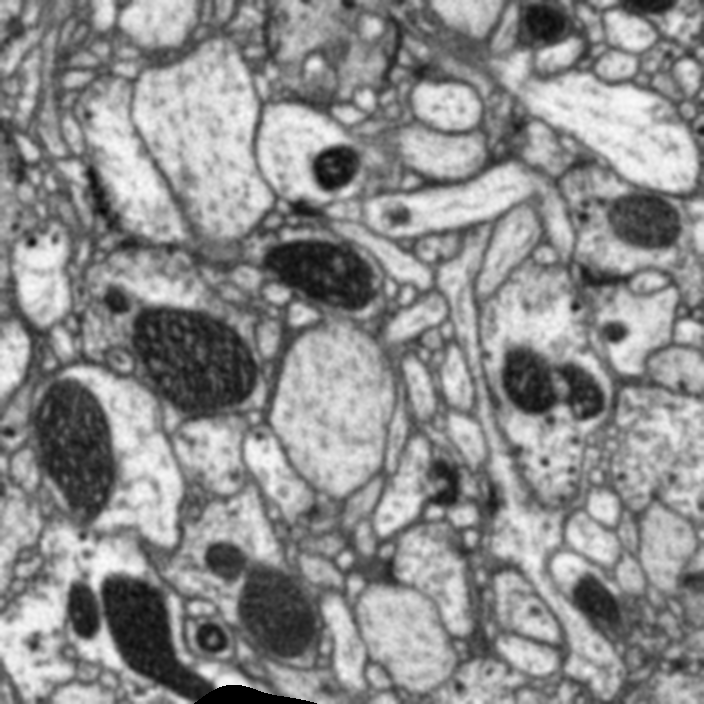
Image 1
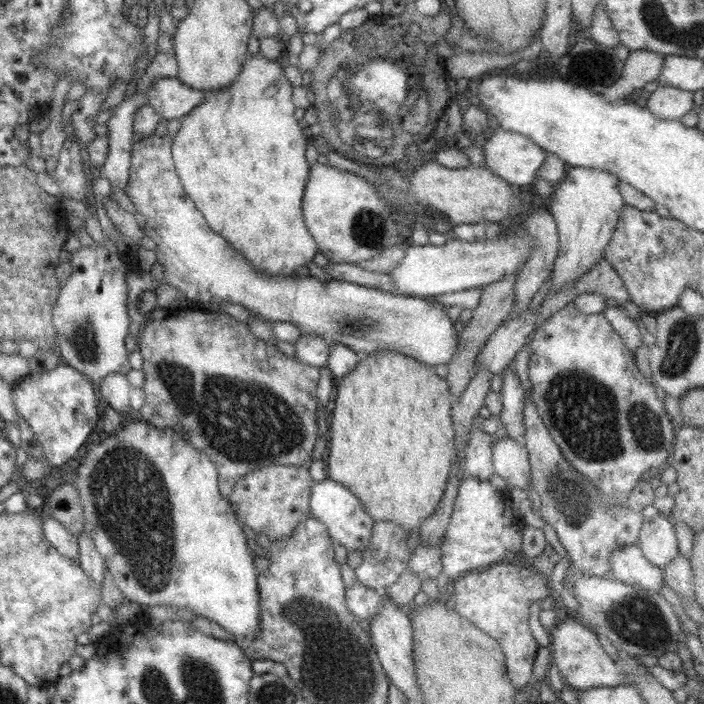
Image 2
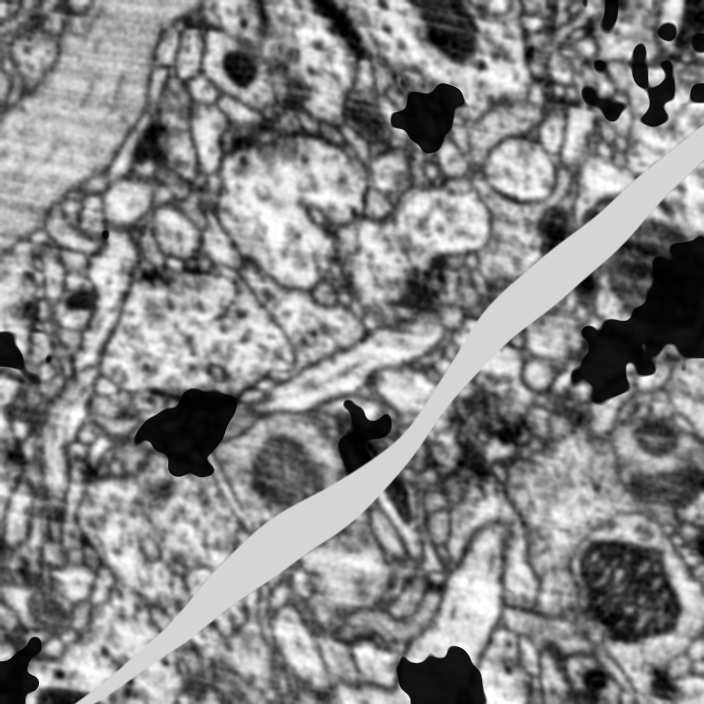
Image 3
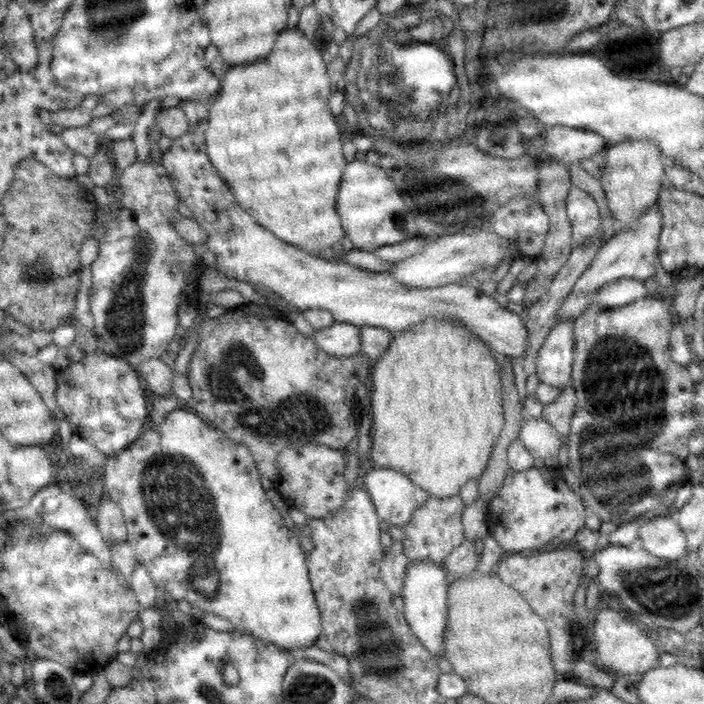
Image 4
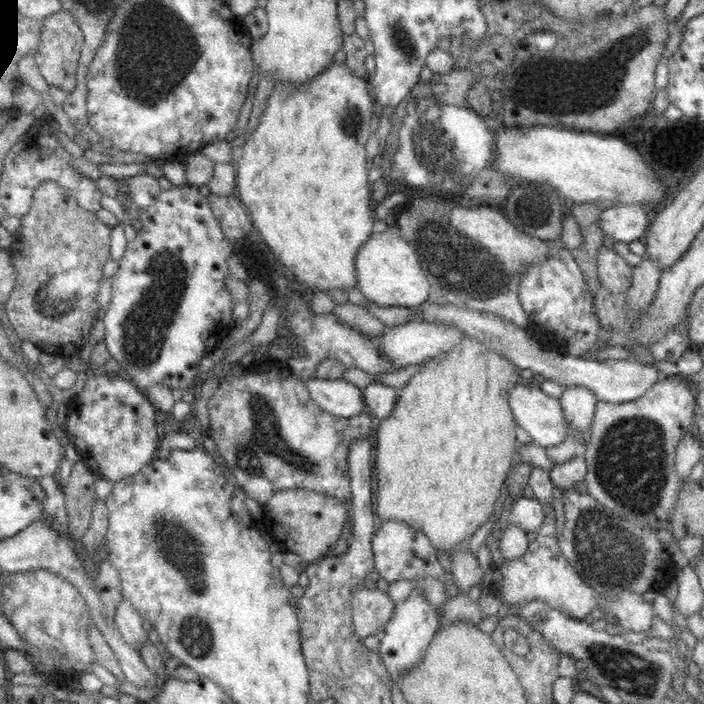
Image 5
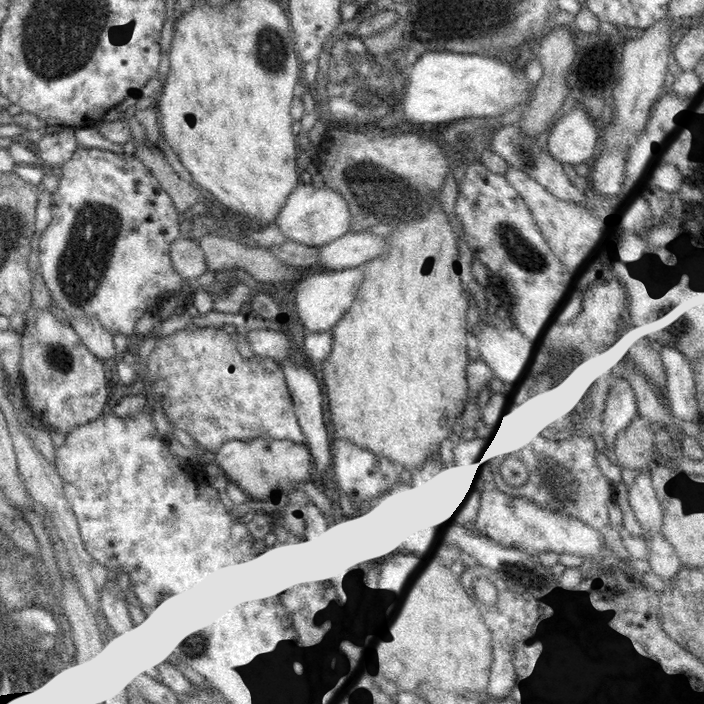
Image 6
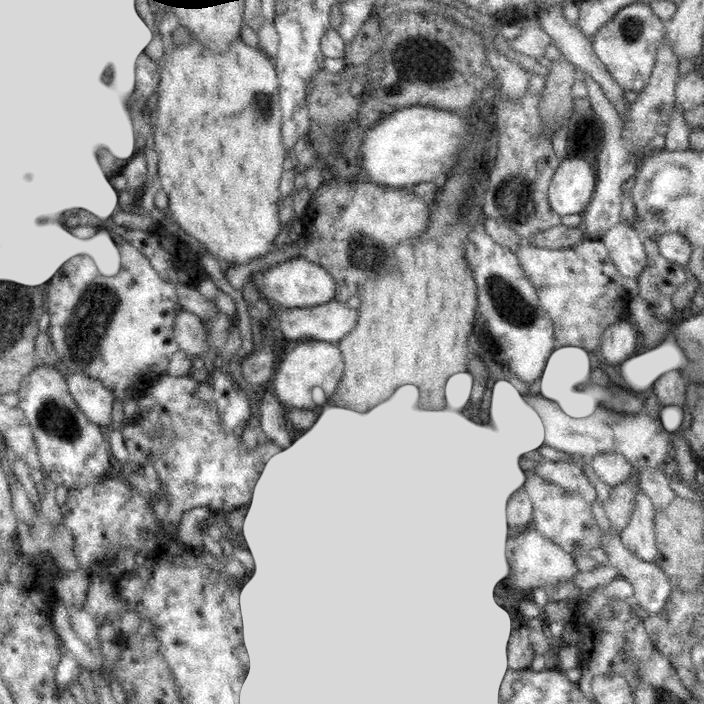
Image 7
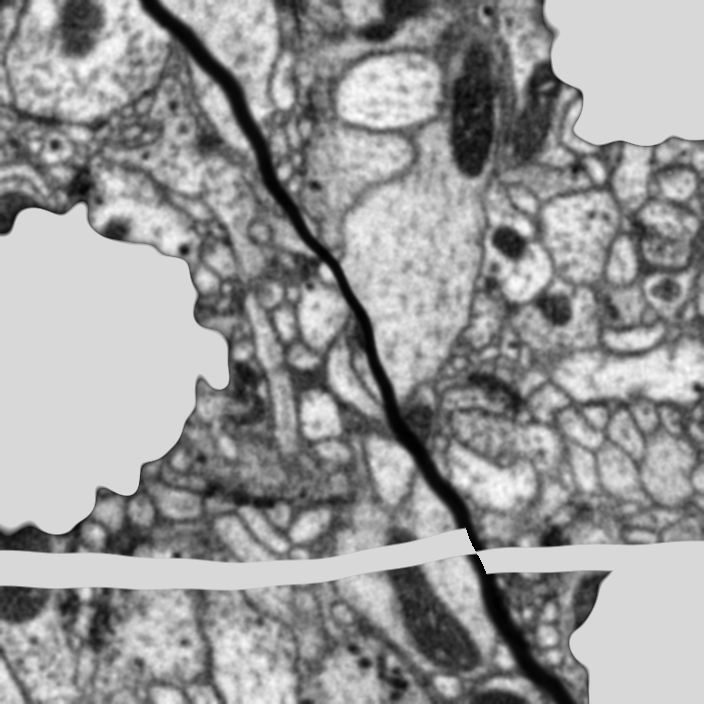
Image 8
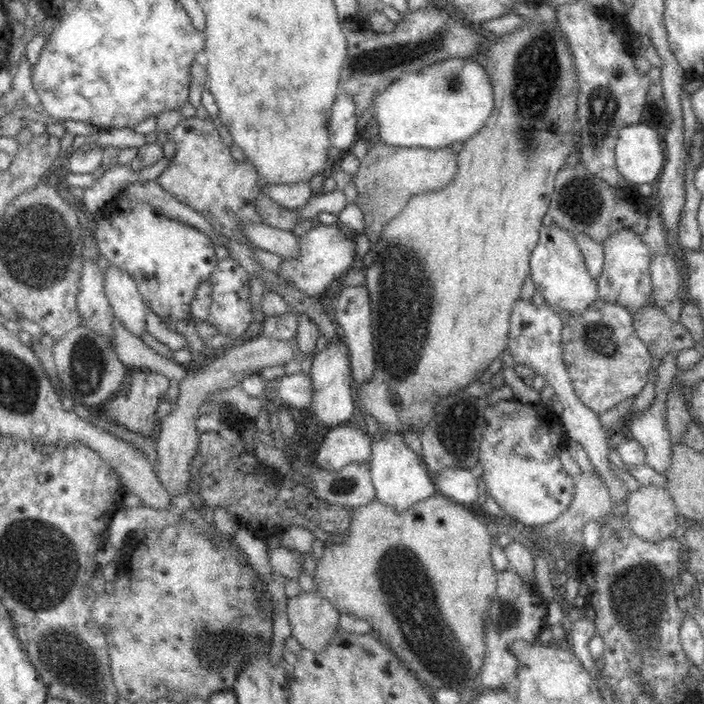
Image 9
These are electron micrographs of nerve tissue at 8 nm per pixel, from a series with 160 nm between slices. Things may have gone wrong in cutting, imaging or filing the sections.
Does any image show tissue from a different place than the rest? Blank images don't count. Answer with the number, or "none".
3

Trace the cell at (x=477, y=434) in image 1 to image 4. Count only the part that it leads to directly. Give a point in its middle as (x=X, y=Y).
(x=542, y=440)

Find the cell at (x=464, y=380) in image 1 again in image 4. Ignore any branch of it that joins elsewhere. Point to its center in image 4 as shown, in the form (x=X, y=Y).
(x=554, y=358)

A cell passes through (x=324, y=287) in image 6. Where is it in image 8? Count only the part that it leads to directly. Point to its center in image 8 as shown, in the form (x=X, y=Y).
(x=322, y=311)

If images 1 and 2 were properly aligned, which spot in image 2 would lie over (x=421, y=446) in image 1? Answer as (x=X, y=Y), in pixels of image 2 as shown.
(x=480, y=495)

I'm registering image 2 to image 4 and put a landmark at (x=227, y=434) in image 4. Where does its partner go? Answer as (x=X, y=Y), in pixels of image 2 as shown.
(x=185, y=444)

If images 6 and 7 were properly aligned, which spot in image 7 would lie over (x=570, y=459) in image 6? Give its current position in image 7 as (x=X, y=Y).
(x=569, y=503)

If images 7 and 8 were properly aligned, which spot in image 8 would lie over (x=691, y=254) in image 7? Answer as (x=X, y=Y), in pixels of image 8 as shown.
(x=695, y=195)

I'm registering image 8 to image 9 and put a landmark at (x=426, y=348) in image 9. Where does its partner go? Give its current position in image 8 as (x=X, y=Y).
(x=380, y=330)

